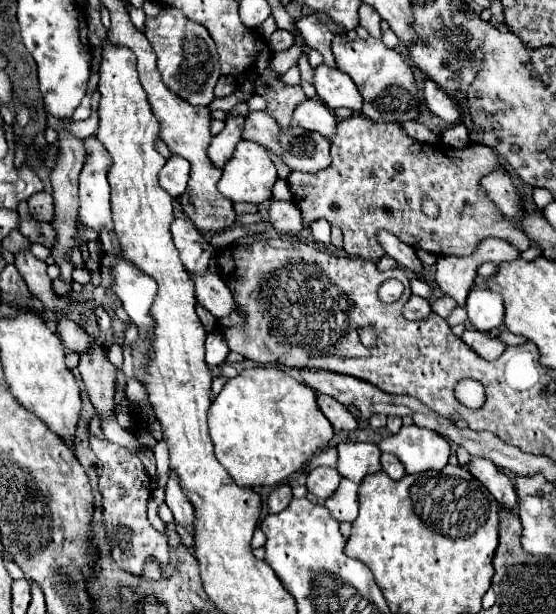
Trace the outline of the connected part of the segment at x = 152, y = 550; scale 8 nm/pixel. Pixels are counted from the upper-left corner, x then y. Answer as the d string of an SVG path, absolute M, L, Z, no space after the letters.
M92 437L92 451L102 461L102 475L100 475L100 493L104 505L104 523L110 535L112 557L120 569L142 575L142 567L148 557L156 557L160 565L168 563L168 537L166 533L158 533L146 517L146 503L152 495L152 485L146 475L144 465L140 463L138 455L116 445L110 441L100 441Z

